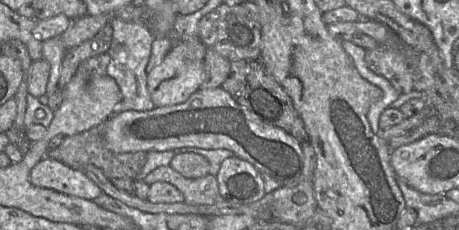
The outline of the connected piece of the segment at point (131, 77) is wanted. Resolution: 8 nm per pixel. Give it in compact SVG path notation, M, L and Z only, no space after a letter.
M119 18L110 21L113 28L111 47L108 53L111 57L107 66L107 75L112 77L119 86L122 100L114 108L114 114L124 111L148 111L155 108L147 87L146 67L151 54L151 46L155 40L145 22L128 22Z

